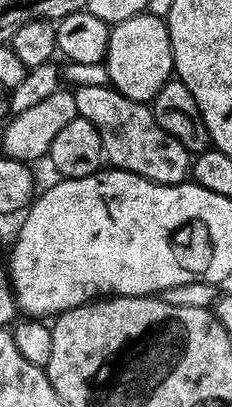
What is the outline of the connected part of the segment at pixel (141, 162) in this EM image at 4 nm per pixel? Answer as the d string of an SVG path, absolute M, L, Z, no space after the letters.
M109 84L79 86L73 97L78 116L99 130L105 160L112 167L142 176L156 184L186 183L191 172L191 154L183 142L179 142L179 138L171 138L171 134L167 134L167 130L155 122L153 109L148 103L127 98Z

